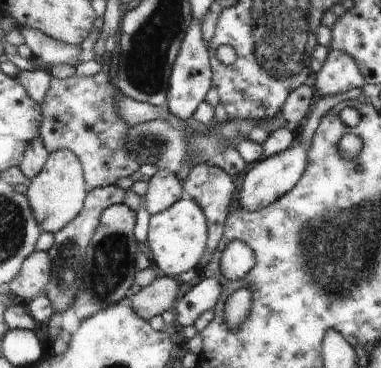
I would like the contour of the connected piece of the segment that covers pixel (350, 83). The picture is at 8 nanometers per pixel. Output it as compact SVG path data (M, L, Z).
M329 49L323 67L313 79L317 97L345 93L349 89L359 89L361 85L365 85L365 77L359 71L357 61L343 49Z

